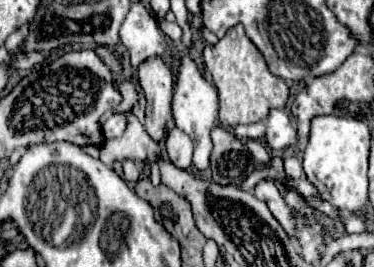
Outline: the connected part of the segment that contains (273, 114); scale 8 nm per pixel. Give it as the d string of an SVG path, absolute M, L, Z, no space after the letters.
M271 110L265 122L265 144L271 150L283 150L297 142L297 130L285 110Z

